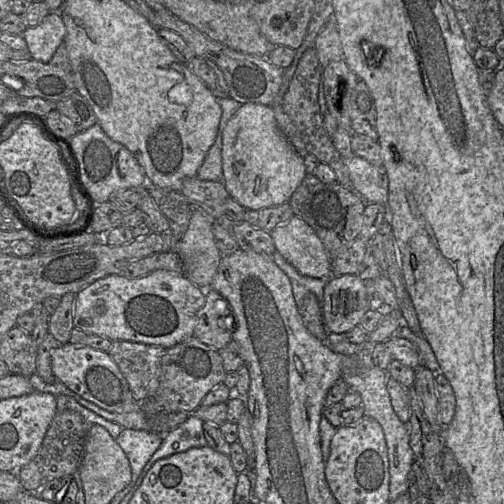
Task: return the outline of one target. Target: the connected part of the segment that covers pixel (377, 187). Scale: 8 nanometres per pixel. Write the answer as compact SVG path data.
M359 156L343 158L349 168L355 193L366 203L378 203L386 206L388 201L388 177L382 166L375 166Z

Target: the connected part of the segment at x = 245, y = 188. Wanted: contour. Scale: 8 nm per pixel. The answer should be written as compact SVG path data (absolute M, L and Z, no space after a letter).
M259 103L243 104L229 119L222 133L221 156L225 189L246 210L261 210L289 203L306 175L304 157L294 150L279 130L273 108Z

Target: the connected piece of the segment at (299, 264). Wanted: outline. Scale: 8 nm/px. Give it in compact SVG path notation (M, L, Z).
M291 217L270 233L275 249L301 275L332 275L331 258L314 230L301 218Z

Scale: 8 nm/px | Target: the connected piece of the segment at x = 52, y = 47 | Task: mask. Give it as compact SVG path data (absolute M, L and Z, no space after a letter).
M51 12L35 27L28 27L22 34L32 59L49 62L64 41L66 26L60 13Z

